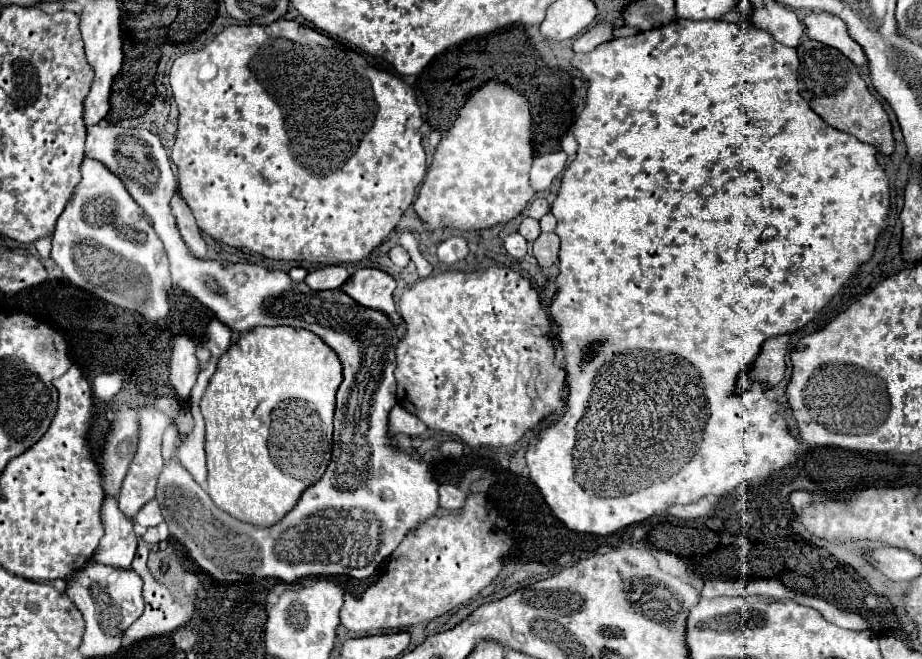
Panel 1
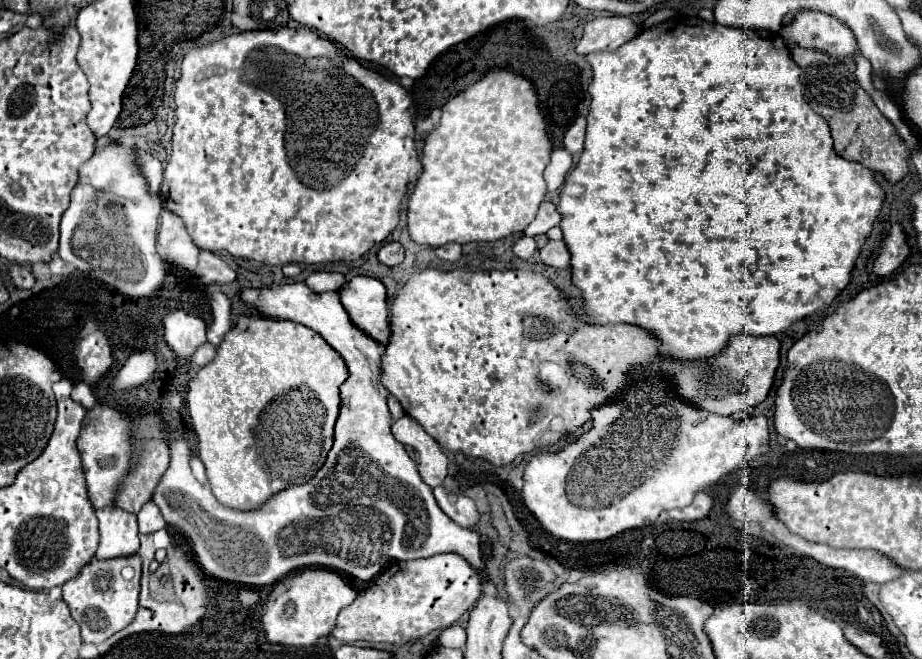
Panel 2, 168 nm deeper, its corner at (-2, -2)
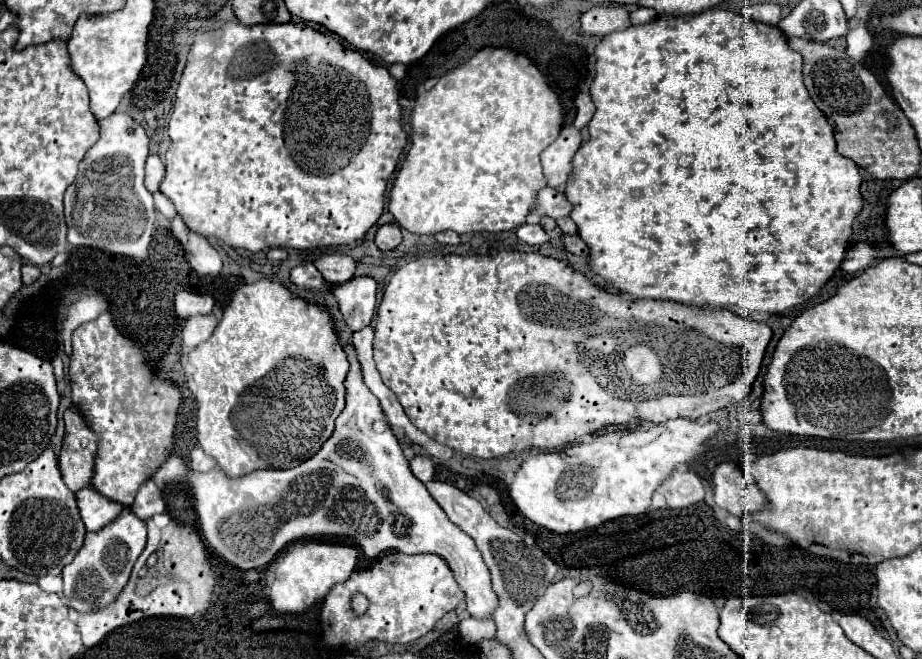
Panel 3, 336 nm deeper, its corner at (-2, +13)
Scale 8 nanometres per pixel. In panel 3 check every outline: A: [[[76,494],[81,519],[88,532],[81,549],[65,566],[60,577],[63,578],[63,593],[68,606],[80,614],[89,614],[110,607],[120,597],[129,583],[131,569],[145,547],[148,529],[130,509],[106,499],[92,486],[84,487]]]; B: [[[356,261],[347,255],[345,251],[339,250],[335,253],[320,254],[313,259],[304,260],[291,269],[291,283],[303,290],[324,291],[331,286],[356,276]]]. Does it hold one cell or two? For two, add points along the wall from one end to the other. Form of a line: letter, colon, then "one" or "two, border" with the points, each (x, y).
A: two, border (125, 507), (114, 520), (99, 530), (88, 532)
B: two, border (312, 259), (317, 271), (330, 287)

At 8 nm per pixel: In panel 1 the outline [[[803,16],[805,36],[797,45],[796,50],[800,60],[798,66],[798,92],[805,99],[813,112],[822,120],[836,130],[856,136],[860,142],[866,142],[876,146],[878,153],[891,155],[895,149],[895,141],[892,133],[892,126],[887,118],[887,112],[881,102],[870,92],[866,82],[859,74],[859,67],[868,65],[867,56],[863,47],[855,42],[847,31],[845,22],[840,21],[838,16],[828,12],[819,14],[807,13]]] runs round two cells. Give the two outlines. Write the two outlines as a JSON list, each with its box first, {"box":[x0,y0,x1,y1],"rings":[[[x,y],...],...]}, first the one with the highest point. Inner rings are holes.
[{"box":[803,12,868,66],"rings":[[[809,12],[805,15],[808,15],[807,18],[803,16],[805,36],[839,50],[855,66],[868,65],[863,47],[851,38],[845,22],[840,21],[838,16],[828,12],[819,14]]]},{"box":[796,36,895,155],"rings":[[[803,36],[796,50],[800,60],[798,92],[811,110],[832,128],[856,136],[860,142],[876,146],[880,154],[891,155],[895,149],[891,123],[881,102],[861,78],[859,67],[839,50],[808,36]]]}]

